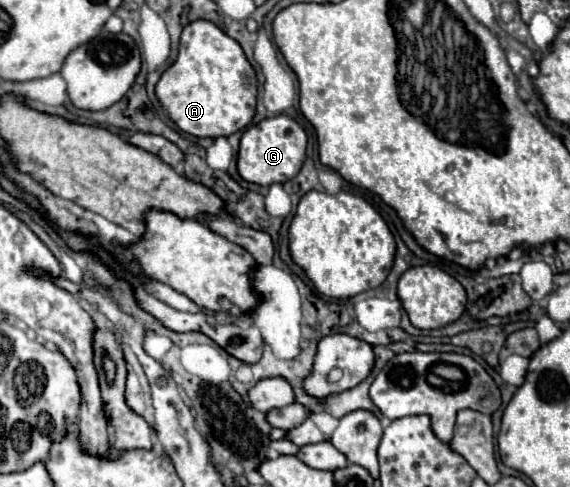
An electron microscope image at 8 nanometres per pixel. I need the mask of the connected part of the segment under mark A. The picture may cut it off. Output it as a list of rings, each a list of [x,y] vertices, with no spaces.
[[[201,20],[183,28],[179,56],[163,72],[155,92],[179,130],[197,138],[219,138],[245,130],[253,120],[257,76],[241,44],[213,22]]]

